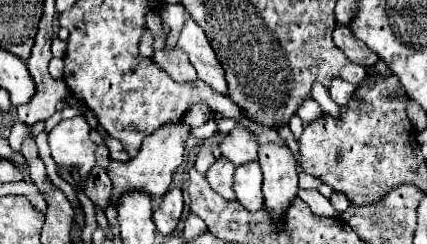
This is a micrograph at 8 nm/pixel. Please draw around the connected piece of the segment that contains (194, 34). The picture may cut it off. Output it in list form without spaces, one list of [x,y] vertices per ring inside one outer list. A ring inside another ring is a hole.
[[[189,17],[177,45],[189,55],[189,61],[197,69],[197,77],[205,81],[213,91],[227,95],[227,81],[225,81],[225,71],[221,63],[215,57],[215,51],[211,49],[205,31]]]

